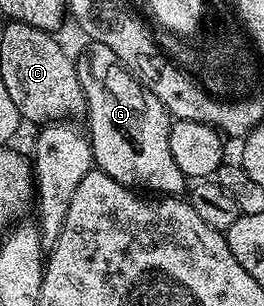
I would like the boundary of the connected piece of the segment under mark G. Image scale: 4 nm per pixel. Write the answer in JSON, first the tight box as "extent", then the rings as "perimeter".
{"extent":[84,43,188,195],"perimeter":[[[97,43],[91,44],[89,46],[90,49],[90,78],[87,76],[84,81],[84,101],[85,104],[88,106],[88,113],[90,109],[90,129],[88,128],[88,136],[90,138],[90,150],[94,153],[94,165],[97,166],[97,168],[101,169],[103,173],[107,173],[109,177],[112,179],[116,179],[116,183],[120,183],[121,185],[127,185],[129,189],[133,189],[135,191],[149,191],[151,194],[154,195],[182,195],[187,192],[188,189],[188,178],[183,175],[183,173],[180,171],[180,167],[176,167],[176,159],[172,159],[172,147],[168,147],[168,139],[170,138],[170,126],[172,124],[172,118],[169,113],[166,112],[166,108],[163,107],[163,105],[160,103],[160,99],[156,99],[156,95],[154,92],[151,91],[151,89],[146,88],[145,84],[131,70],[127,69],[125,65],[122,64],[122,60],[118,58],[116,55],[116,51],[112,51],[112,47],[104,47],[103,45],[99,45]]]}

